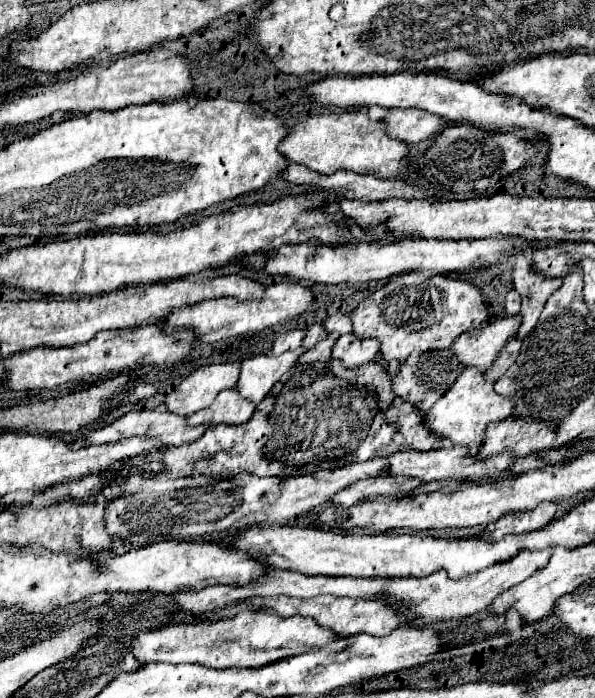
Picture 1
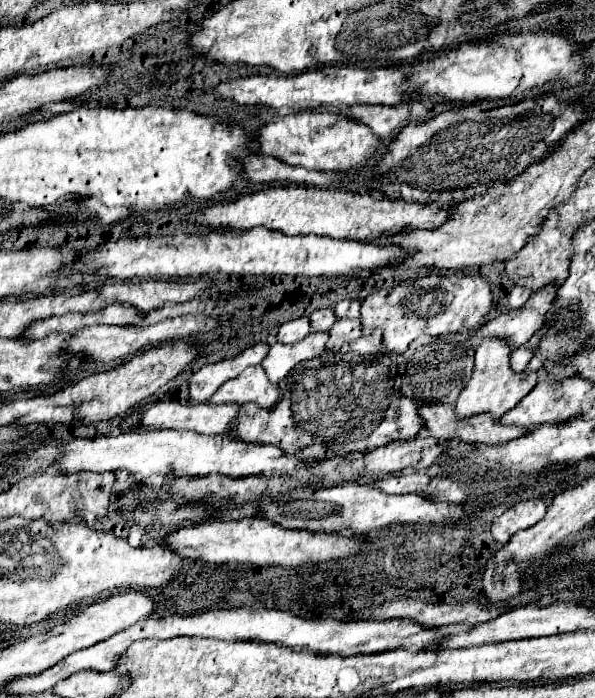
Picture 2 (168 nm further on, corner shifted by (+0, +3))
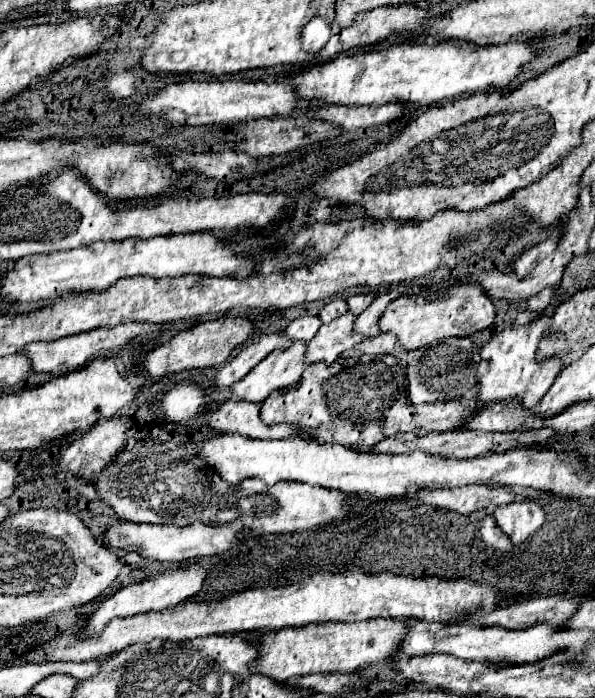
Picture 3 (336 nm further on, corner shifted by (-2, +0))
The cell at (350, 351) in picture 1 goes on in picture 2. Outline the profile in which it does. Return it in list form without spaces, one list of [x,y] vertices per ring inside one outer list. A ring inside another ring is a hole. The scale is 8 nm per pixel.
[[[381,329],[373,331],[369,337],[361,337],[353,343],[349,343],[347,349],[357,351],[357,353],[375,353],[375,351],[379,351],[379,345],[381,345]]]

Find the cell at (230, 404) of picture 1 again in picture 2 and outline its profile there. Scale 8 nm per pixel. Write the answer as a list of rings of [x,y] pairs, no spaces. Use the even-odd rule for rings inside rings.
[[[251,367],[245,369],[239,377],[227,381],[221,385],[217,393],[213,393],[211,403],[221,405],[221,403],[235,403],[235,405],[245,405],[245,403],[257,403],[259,407],[273,407],[279,399],[279,387],[271,385],[267,381],[267,375],[263,373],[263,367]]]

